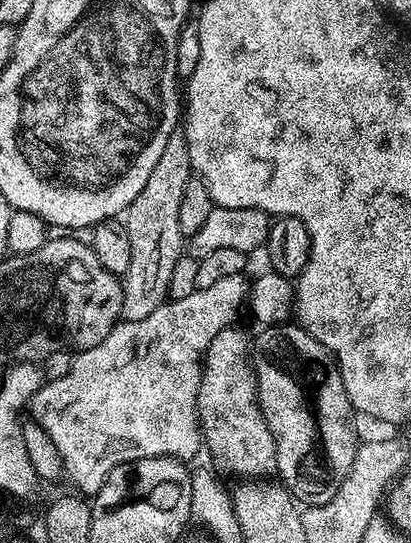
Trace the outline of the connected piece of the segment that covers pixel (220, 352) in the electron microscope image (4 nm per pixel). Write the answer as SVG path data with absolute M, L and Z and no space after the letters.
M238 326L220 330L206 351L198 391L198 427L202 429L205 451L210 451L213 467L219 473L242 476L238 478L270 478L275 475L278 466L276 446L262 407L258 405L252 340Z

